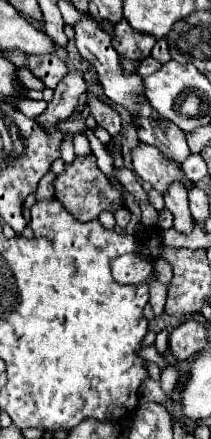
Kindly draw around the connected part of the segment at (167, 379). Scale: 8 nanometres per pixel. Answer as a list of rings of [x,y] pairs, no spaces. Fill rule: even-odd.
[[[175,365],[167,367],[163,373],[161,373],[161,387],[165,393],[175,393],[177,387],[179,387],[179,371]]]

